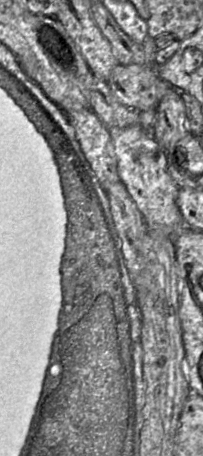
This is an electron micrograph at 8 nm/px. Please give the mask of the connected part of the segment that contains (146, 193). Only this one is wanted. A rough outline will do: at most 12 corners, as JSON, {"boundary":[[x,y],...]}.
{"boundary":[[139,125],[108,129],[148,227],[184,226],[167,154]]}

